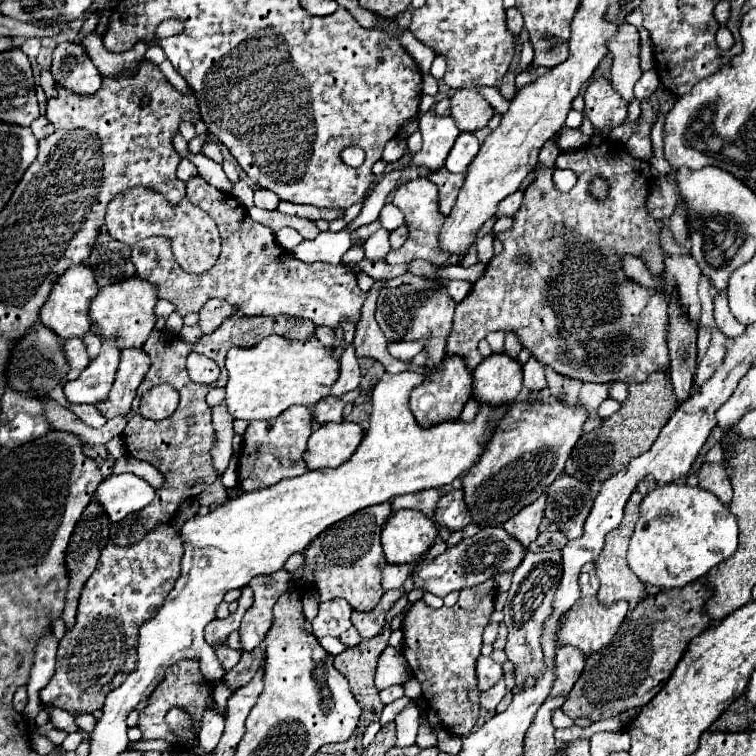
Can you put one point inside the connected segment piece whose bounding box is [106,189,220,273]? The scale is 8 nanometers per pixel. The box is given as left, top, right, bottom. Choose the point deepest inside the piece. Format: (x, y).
(137, 214)

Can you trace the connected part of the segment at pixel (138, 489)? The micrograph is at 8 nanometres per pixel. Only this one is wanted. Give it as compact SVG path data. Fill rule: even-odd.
M124 473L124 475L110 475L104 479L96 493L94 499L102 501L106 513L114 523L124 519L126 515L144 509L156 495L156 489L144 481L142 477L134 473Z

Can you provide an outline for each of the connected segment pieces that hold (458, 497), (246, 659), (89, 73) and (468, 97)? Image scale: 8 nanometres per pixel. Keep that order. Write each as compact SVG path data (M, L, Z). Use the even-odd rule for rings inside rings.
M452 489L448 495L442 495L434 509L434 521L438 525L450 527L450 531L460 531L462 527L466 527L470 523L470 517L462 497L462 489Z
M256 647L254 651L244 651L240 661L238 661L238 665L224 673L222 683L226 683L228 689L232 689L232 691L236 691L242 685L246 685L254 677L256 669L260 667L260 651L262 651L260 647Z
M60 43L54 49L52 75L60 85L76 93L94 93L100 89L100 73L92 59L88 57L82 43Z
M458 89L450 97L450 111L460 131L478 131L488 125L494 109L476 89Z

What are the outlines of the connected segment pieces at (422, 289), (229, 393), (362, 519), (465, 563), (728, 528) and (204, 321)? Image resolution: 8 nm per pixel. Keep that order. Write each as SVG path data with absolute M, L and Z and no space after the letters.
M412 273L398 275L394 279L386 279L380 287L376 301L376 321L384 331L390 343L394 341L424 341L424 349L428 353L428 367L434 367L442 361L446 351L448 333L452 331L454 317L454 299L448 295L446 285L434 277L418 277Z
M268 335L254 347L230 347L226 353L226 407L234 419L272 419L290 405L316 405L330 393L330 385L338 379L338 359L330 357L332 347L324 347L316 337L308 341L290 341L280 335Z
M380 503L360 513L354 513L352 517L346 517L344 521L338 521L336 525L320 533L302 551L304 565L314 569L314 579L312 583L302 585L300 591L302 593L316 591L320 601L342 597L350 601L350 605L356 611L370 611L384 593L384 589L380 587L380 573L382 567L386 565L386 559L380 545L380 529L384 521L390 517L390 513L392 513L390 503Z
M502 527L480 529L474 537L462 539L458 545L454 545L452 549L446 549L446 553L438 555L436 559L418 563L414 571L414 587L422 587L438 597L446 597L450 591L476 587L494 575L514 571L524 559L524 555L526 555L526 549L520 545L520 541L504 533Z
M668 483L640 503L640 517L628 547L628 565L642 583L660 589L684 587L732 557L738 549L738 521L710 491L686 483Z
M212 299L212 301L208 301L200 309L200 321L198 321L198 325L202 327L202 333L212 333L224 319L228 319L234 313L236 313L236 307L228 305L226 301Z

